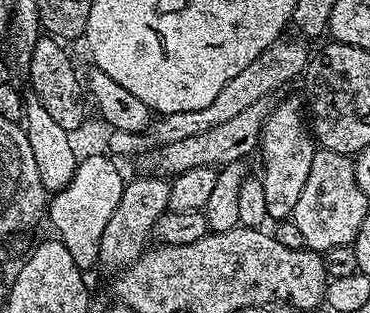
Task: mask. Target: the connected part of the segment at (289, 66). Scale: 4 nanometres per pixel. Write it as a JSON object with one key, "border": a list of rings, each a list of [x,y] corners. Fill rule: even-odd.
{"border":[[[281,37],[274,41],[264,51],[260,53],[247,67],[239,72],[212,99],[212,103],[208,107],[202,108],[200,111],[172,112],[161,114],[153,120],[150,128],[150,135],[153,135],[155,144],[167,145],[168,143],[176,143],[181,139],[191,138],[192,135],[203,134],[211,127],[220,126],[227,120],[234,119],[240,115],[240,111],[244,111],[250,104],[256,103],[257,100],[269,97],[276,93],[284,83],[290,82],[292,79],[298,78],[305,72],[306,65],[310,58],[310,51],[307,51],[303,40],[288,39],[289,37]]]}

